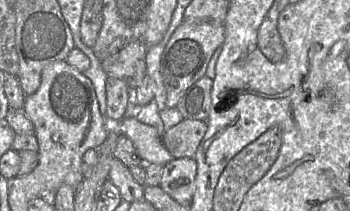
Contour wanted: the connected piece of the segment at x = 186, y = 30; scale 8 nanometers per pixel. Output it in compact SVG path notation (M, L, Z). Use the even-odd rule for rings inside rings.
M182 22L169 39L161 57L161 74L166 89L165 107L176 108L185 92L205 75L210 58L225 40L224 22Z

